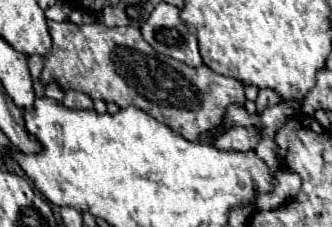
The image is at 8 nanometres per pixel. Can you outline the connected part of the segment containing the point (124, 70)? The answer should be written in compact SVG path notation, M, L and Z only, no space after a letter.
M48 21L48 31L52 49L42 71L44 85L54 79L62 89L80 89L92 100L114 101L118 107L134 105L188 141L196 141L200 133L218 127L230 103L244 105L244 85L238 79L218 75L206 65L194 69L154 49L150 51L138 27Z

